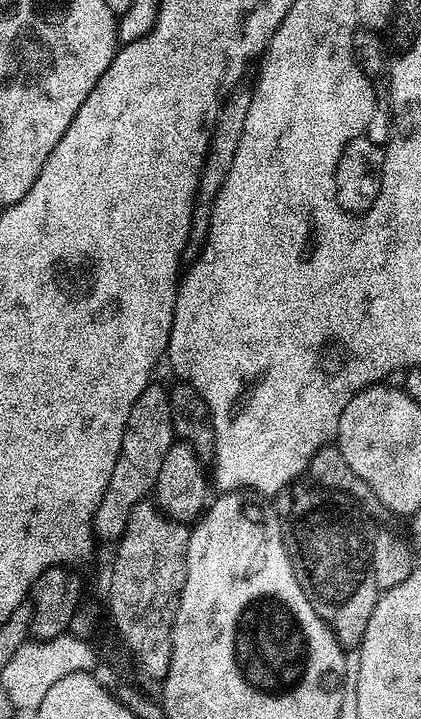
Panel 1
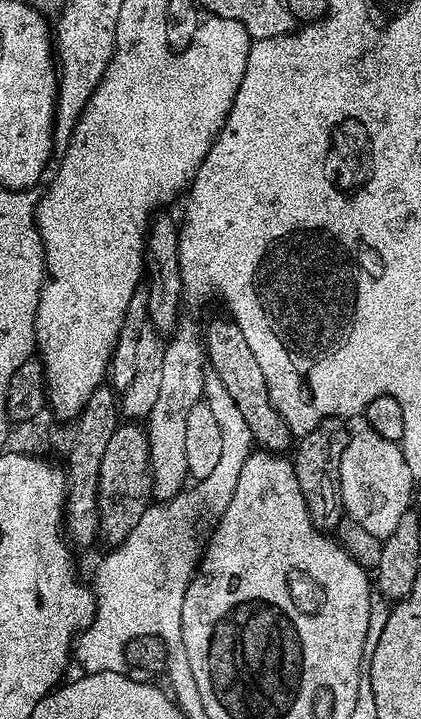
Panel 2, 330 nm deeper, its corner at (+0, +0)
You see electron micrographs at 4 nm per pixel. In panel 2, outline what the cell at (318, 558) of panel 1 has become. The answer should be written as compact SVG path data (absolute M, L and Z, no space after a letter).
M340 418L323 420L310 434L299 437L295 445L294 474L298 474L298 486L302 490L302 498L306 498L306 510L310 510L310 522L320 532L325 534L335 533L338 522L345 519L346 513L342 494L340 493L340 467L342 454L346 451L350 428Z

